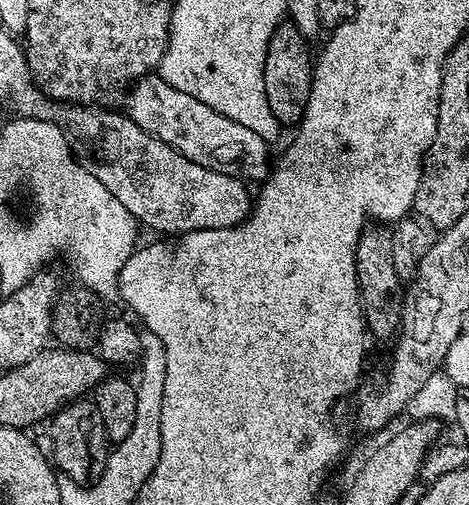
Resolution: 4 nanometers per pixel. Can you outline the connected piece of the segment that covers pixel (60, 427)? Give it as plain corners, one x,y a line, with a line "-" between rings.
77,399
69,401
50,418
48,427
48,437
52,440
50,460
53,466
63,476
74,479
74,483
83,486
94,484
104,474
110,452
109,442
104,435
102,415
98,415
95,400

